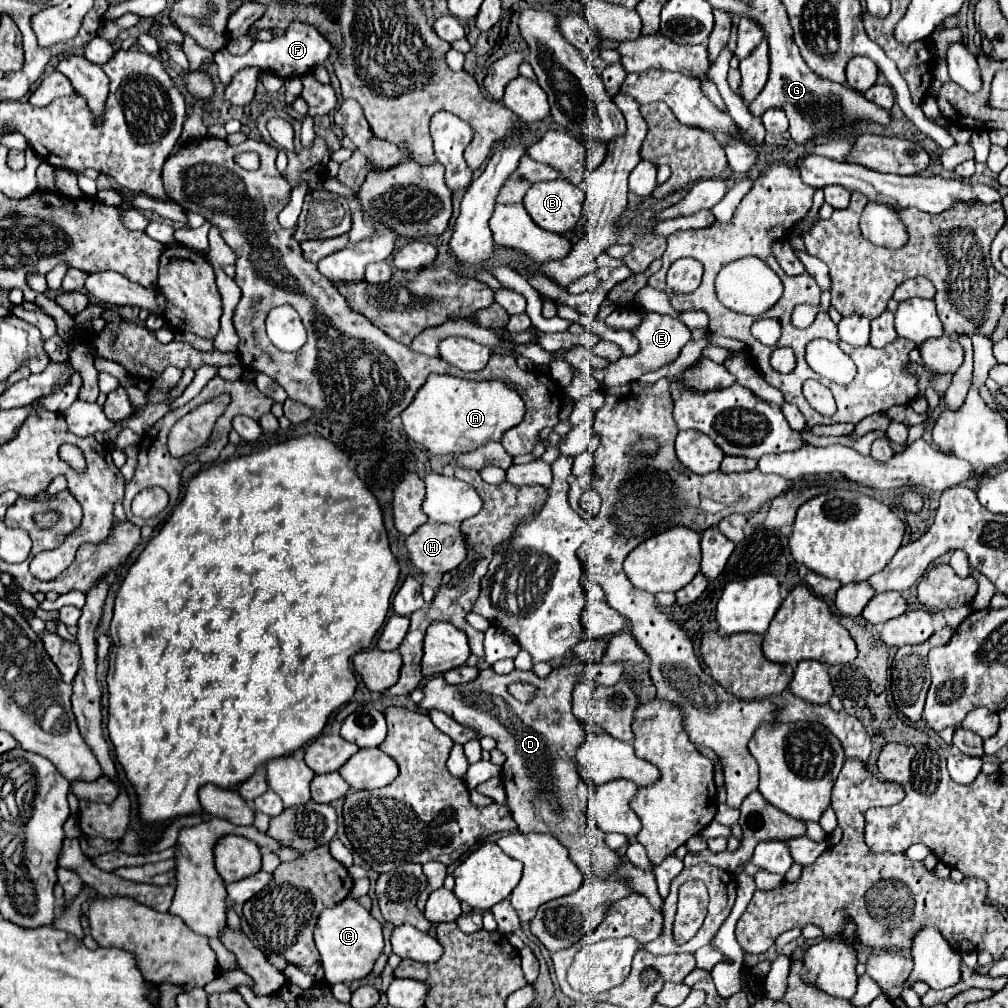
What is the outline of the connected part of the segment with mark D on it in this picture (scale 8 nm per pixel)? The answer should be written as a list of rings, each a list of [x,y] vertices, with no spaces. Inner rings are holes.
[[[567,665],[553,669],[545,679],[537,677],[533,671],[521,669],[515,669],[509,675],[497,675],[493,667],[487,667],[475,681],[465,685],[449,685],[443,675],[439,675],[425,683],[425,697],[419,707],[423,711],[441,709],[457,723],[475,729],[479,737],[493,737],[497,741],[497,749],[509,759],[509,763],[503,765],[501,781],[507,793],[507,809],[511,811],[519,833],[549,833],[563,847],[567,847],[571,861],[583,875],[611,877],[611,873],[623,865],[623,857],[619,857],[615,849],[607,847],[605,837],[587,837],[585,809],[589,785],[583,783],[581,775],[577,773],[575,761],[575,751],[585,741],[585,729],[583,723],[571,715],[571,691],[581,677],[611,687],[623,677],[623,665]],[[511,681],[535,683],[535,699],[531,703],[519,703],[505,691],[507,683]]]

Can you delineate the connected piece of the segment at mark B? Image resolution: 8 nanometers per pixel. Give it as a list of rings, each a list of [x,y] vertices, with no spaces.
[[[559,177],[555,181],[533,185],[527,191],[523,205],[541,229],[567,233],[579,223],[583,201],[585,191]]]

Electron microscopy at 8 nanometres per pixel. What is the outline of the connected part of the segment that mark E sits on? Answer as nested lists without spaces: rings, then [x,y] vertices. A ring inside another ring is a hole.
[[[639,309],[639,311],[643,313],[641,325],[631,331],[633,337],[639,341],[639,351],[635,355],[621,355],[617,361],[607,365],[603,371],[593,371],[593,377],[603,387],[617,387],[617,385],[627,385],[631,381],[637,381],[643,373],[655,371],[661,365],[667,365],[667,363],[675,361],[679,357],[683,345],[687,341],[691,341],[689,327],[685,323],[681,323],[679,319],[673,319],[673,317],[661,315],[661,313],[653,313],[653,311],[645,311],[645,309]]]

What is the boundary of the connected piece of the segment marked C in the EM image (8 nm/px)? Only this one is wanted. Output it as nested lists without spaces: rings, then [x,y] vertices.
[[[343,899],[339,905],[325,909],[319,915],[315,927],[315,945],[321,953],[321,963],[325,969],[325,977],[330,985],[336,983],[349,984],[363,979],[371,973],[375,961],[383,953],[383,935],[381,923],[355,899]]]

